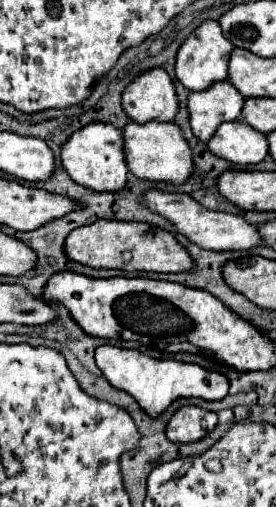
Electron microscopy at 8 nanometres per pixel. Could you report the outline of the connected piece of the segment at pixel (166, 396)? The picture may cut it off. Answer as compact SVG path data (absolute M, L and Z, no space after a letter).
M99 346L95 350L95 362L113 388L131 394L153 418L165 412L167 406L177 398L195 396L203 400L221 400L229 392L229 380L221 372L205 370L199 364L185 364L179 360L155 360L131 348Z

